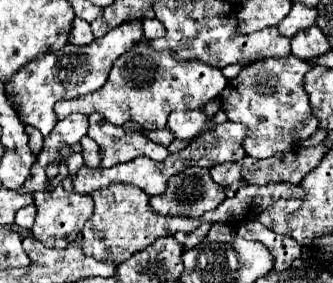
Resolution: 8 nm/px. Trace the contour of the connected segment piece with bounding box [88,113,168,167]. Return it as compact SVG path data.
M98 113L90 115L90 129L88 137L94 139L102 149L102 161L100 167L114 167L118 163L132 161L134 157L146 155L154 161L164 161L168 151L162 145L150 145L150 139L146 139L138 131L126 131L124 127L116 127Z

